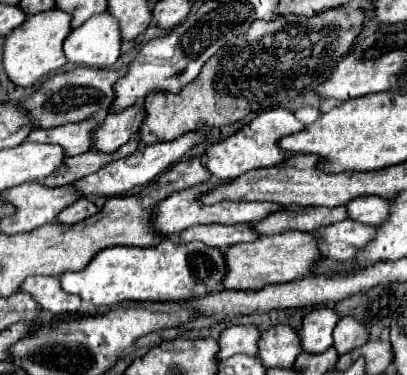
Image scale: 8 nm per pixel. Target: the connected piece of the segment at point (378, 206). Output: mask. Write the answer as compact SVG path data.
M359 196L347 204L349 218L379 226L389 216L389 200L377 196Z

